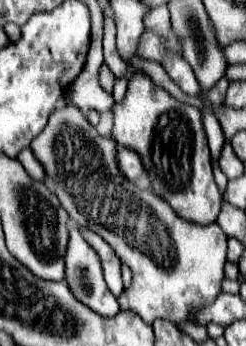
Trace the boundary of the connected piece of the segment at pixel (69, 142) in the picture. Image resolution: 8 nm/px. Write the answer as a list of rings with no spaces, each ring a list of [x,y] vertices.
[[[81,111],[77,119],[69,113],[69,129],[55,129],[59,133],[41,133],[31,141],[31,151],[45,167],[47,187],[55,191],[69,217],[103,237],[131,267],[133,281],[117,299],[119,307],[135,311],[152,325],[157,318],[171,323],[187,321],[191,309],[211,303],[221,293],[225,265],[227,237],[223,237],[221,227],[217,223],[207,227],[183,223],[169,203],[127,183],[115,167],[115,141],[99,135]]]

